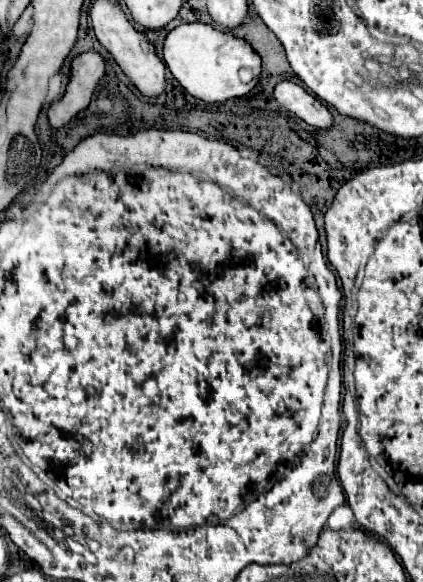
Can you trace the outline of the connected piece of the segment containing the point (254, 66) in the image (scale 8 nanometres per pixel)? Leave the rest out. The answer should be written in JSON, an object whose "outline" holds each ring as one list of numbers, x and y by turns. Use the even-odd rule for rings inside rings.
{"outline":[[201,22,181,24,171,30,163,44,163,58,175,80,203,102,241,98,251,92,261,78,261,58,243,38]]}

